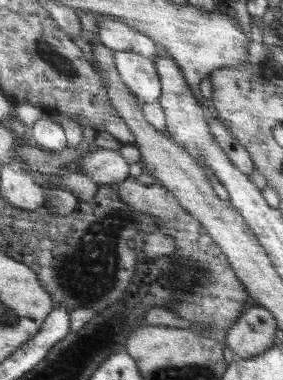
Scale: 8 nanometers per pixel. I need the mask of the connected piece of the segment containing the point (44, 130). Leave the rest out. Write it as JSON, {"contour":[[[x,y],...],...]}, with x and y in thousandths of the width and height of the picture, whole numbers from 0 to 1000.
{"contour":[[[152,300],[99,347],[102,368],[141,392],[219,400],[237,387],[226,339],[180,300]]]}

